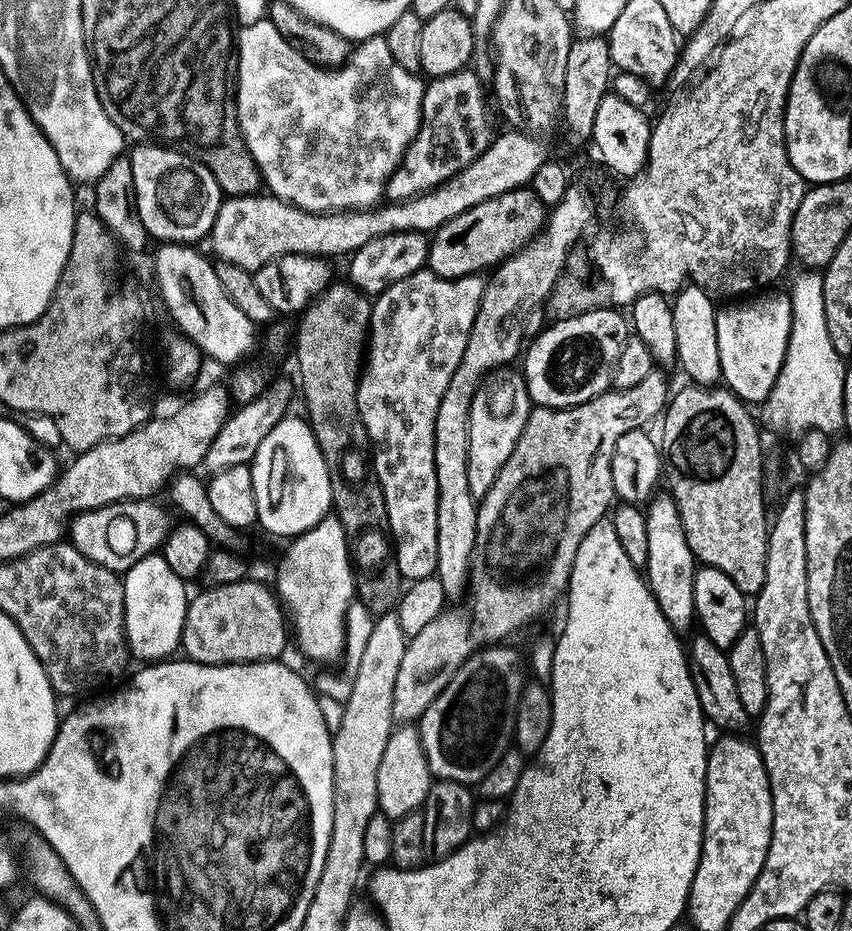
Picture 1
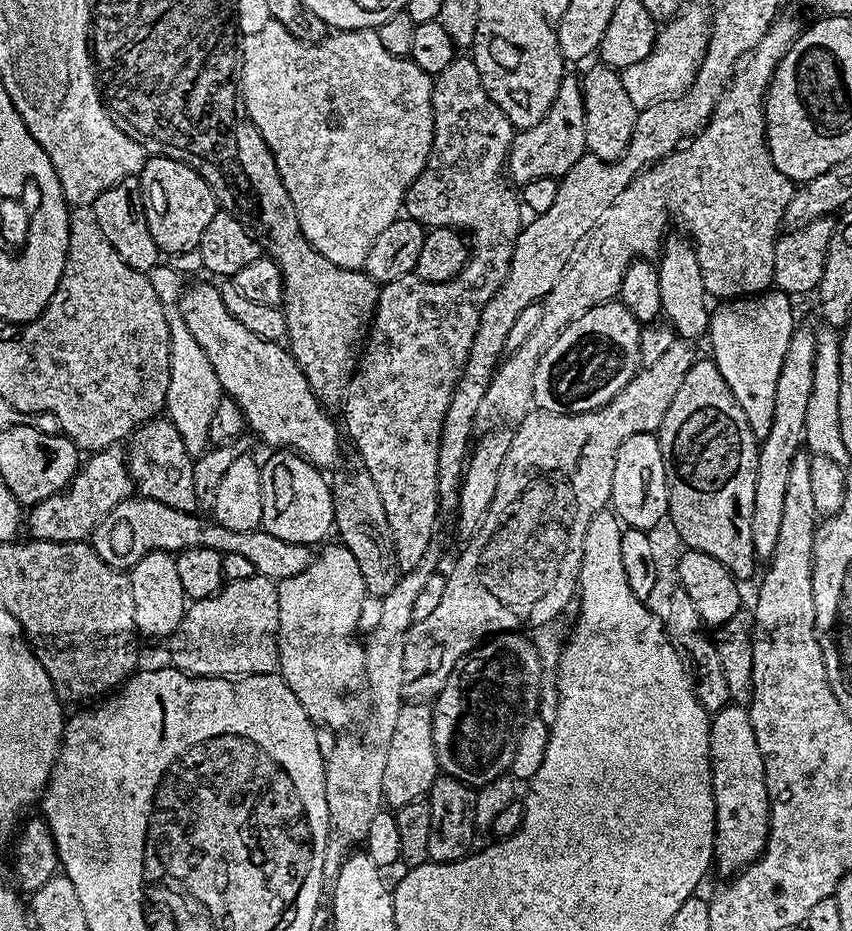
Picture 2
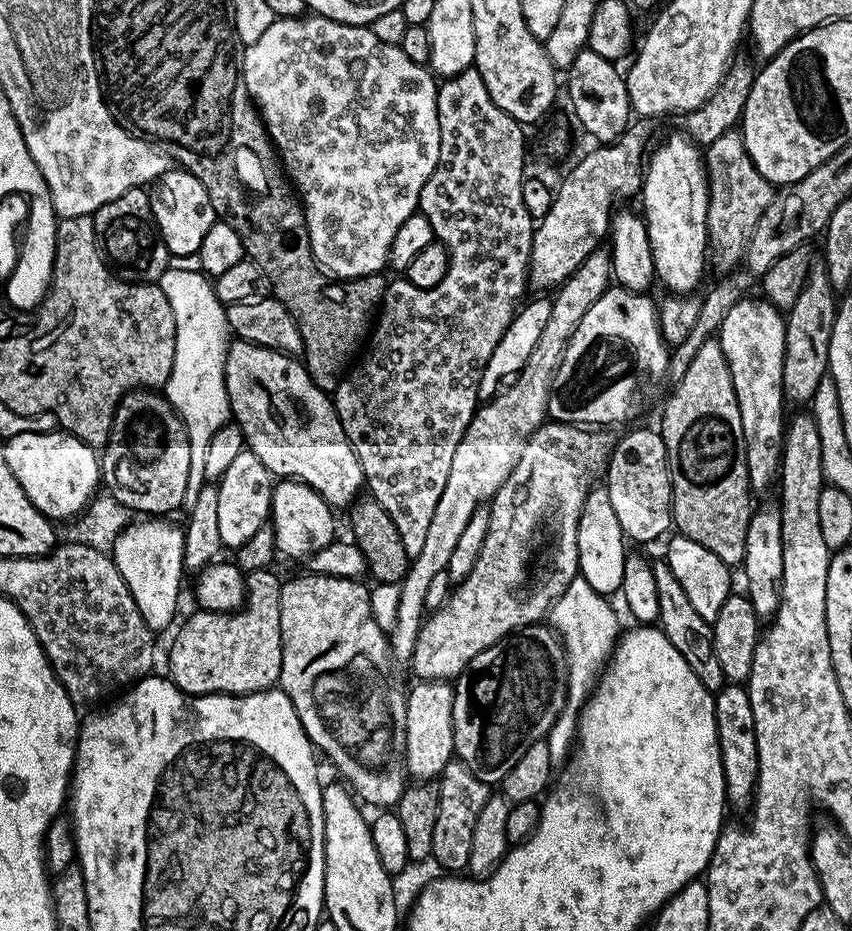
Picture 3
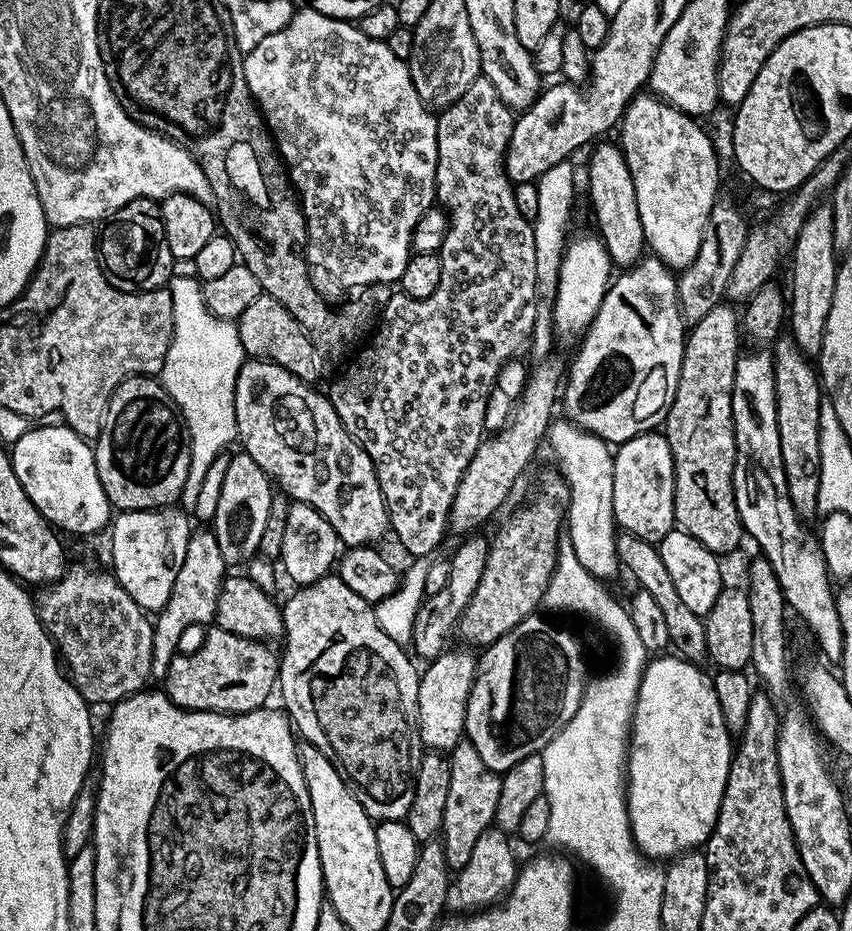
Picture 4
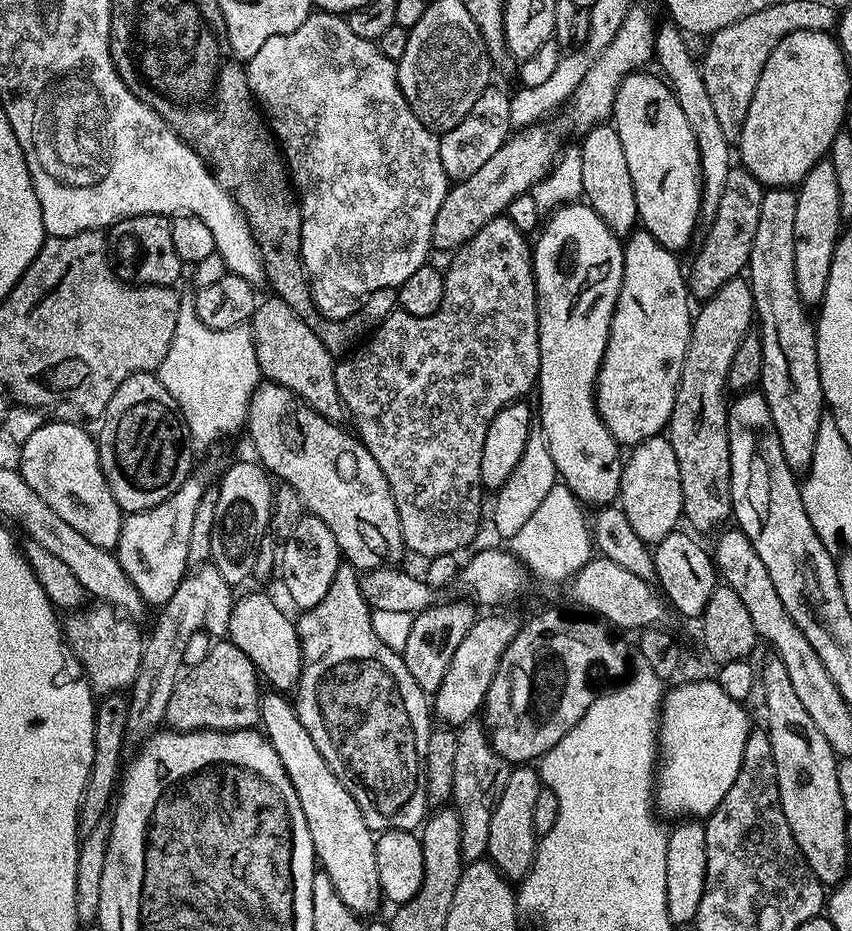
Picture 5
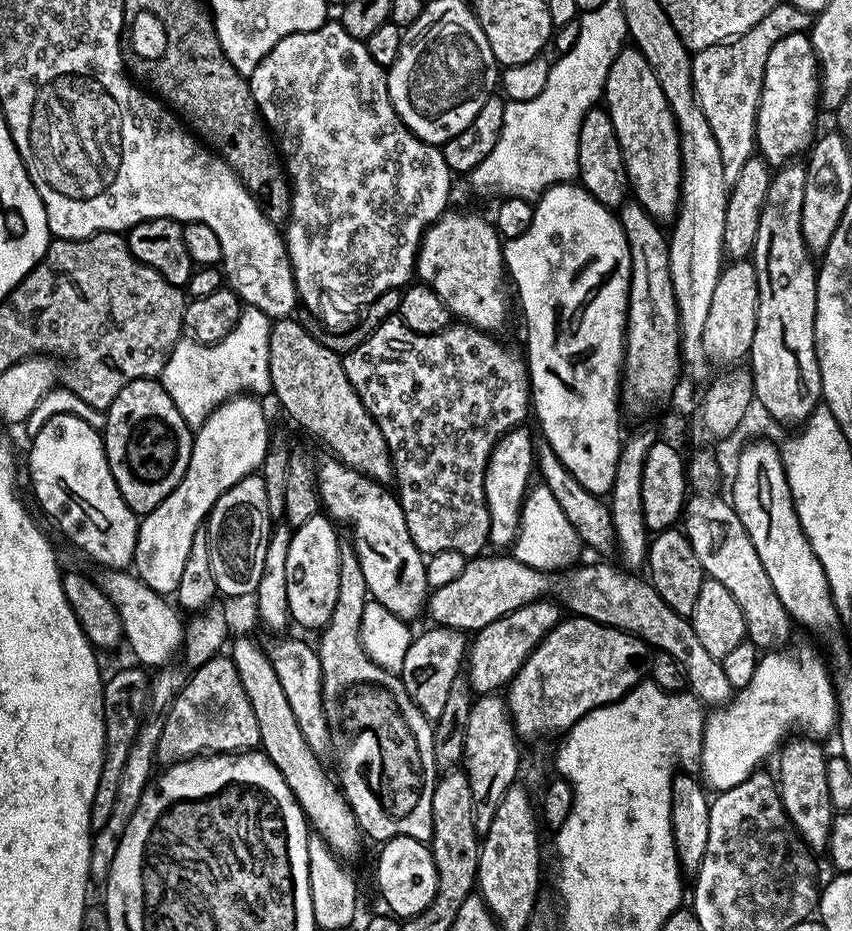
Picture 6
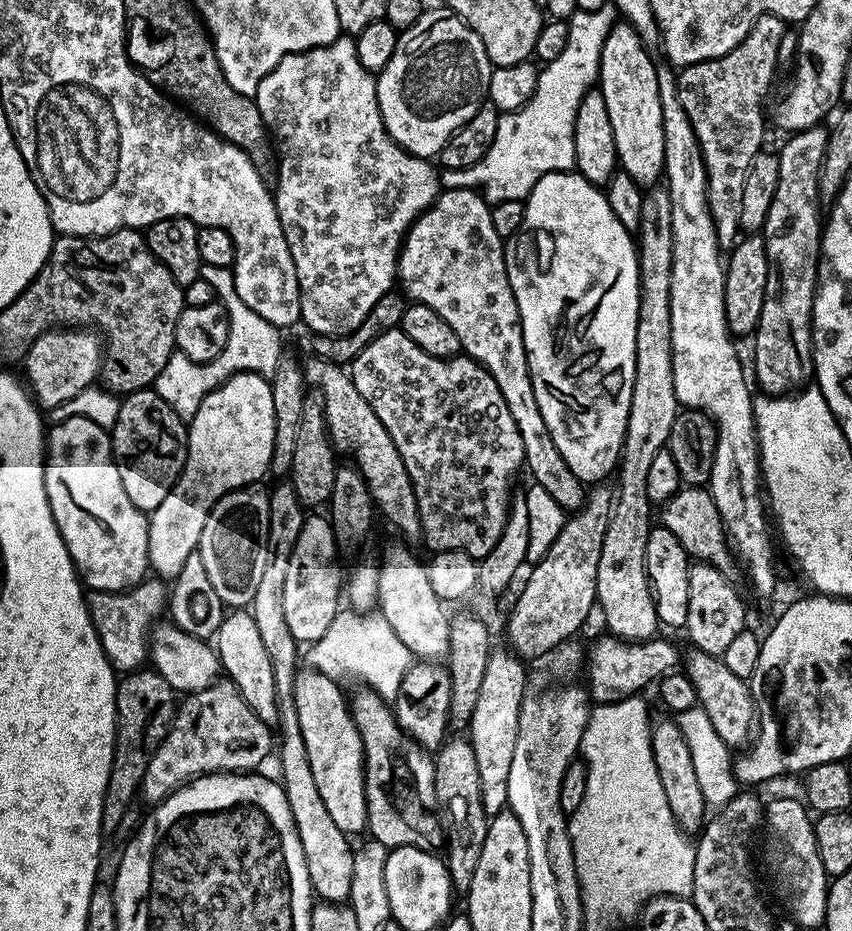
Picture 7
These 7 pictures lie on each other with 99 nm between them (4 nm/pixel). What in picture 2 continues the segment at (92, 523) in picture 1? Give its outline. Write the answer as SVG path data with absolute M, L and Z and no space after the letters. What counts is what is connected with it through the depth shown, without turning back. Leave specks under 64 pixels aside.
M129 498L118 502L114 510L110 510L100 519L92 531L90 543L102 562L121 570L131 570L143 556L148 556L151 552L175 554L183 552L185 548L213 548L221 554L243 554L245 558L250 558L250 562L254 562L257 576L279 582L300 574L312 561L314 552L309 545L286 542L263 530L230 530L211 519L203 520L200 516L203 515L174 510L157 500Z

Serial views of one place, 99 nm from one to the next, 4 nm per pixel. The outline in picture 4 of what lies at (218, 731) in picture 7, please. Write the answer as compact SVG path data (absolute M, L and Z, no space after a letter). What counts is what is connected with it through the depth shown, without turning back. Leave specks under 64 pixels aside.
M209 627L204 641L189 656L177 654L168 667L168 675L162 681L163 691L179 708L187 708L190 712L228 712L237 716L243 712L252 712L255 708L263 708L269 703L268 695L273 695L278 684L278 656L272 653L267 643L242 638L238 634L230 634L230 630Z

